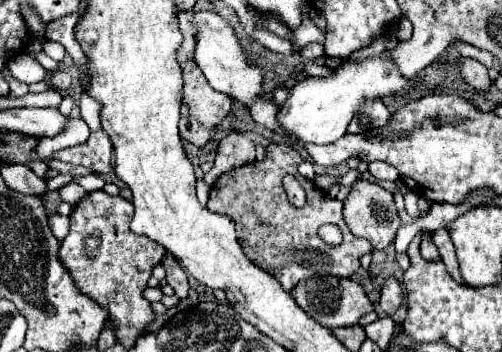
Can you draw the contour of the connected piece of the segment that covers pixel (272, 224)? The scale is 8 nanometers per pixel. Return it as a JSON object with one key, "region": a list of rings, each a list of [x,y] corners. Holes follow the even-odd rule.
{"region":[[[272,142],[264,160],[256,160],[222,174],[212,186],[212,198],[206,204],[212,212],[234,218],[236,236],[240,238],[244,254],[248,254],[248,258],[252,258],[252,262],[256,262],[256,266],[260,266],[264,272],[272,274],[288,294],[292,294],[292,288],[296,288],[298,282],[304,282],[308,278],[352,276],[360,268],[362,254],[370,254],[374,250],[366,240],[356,238],[350,232],[342,218],[342,204],[324,196],[324,192],[312,182],[300,178],[300,184],[306,190],[308,198],[302,208],[296,208],[288,202],[282,188],[282,178],[286,174],[300,176],[296,170],[300,162],[302,156],[292,146]],[[322,224],[340,226],[344,234],[340,246],[330,248],[316,236],[316,230]]]}

